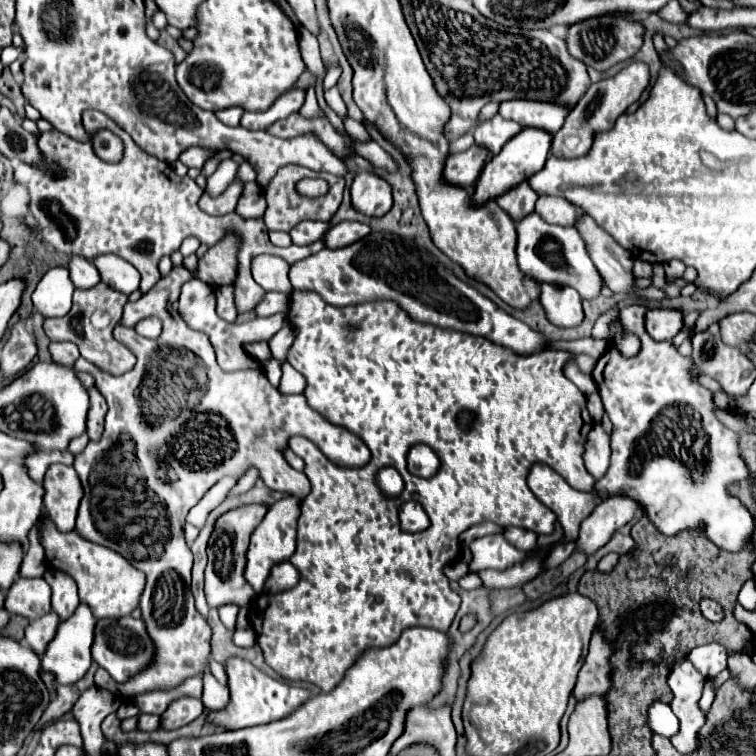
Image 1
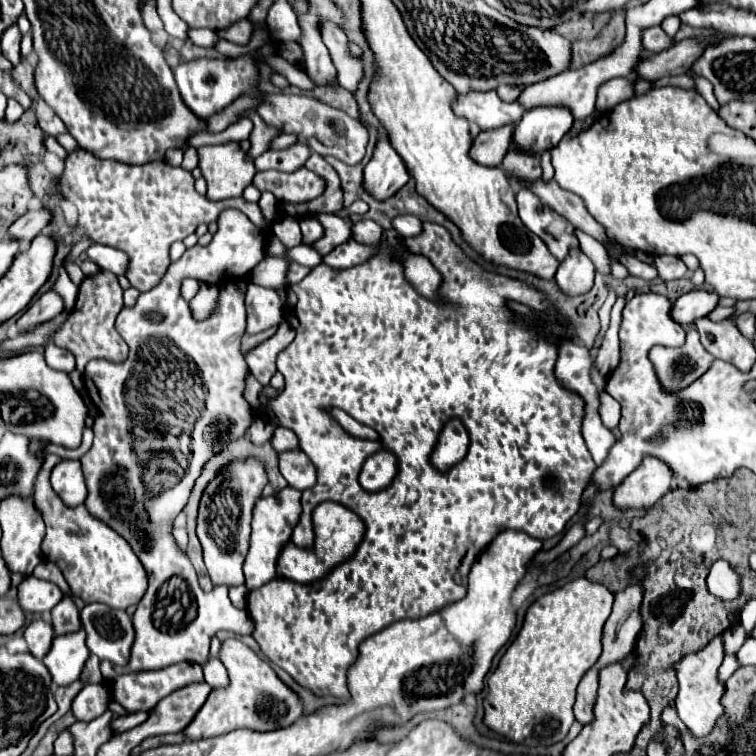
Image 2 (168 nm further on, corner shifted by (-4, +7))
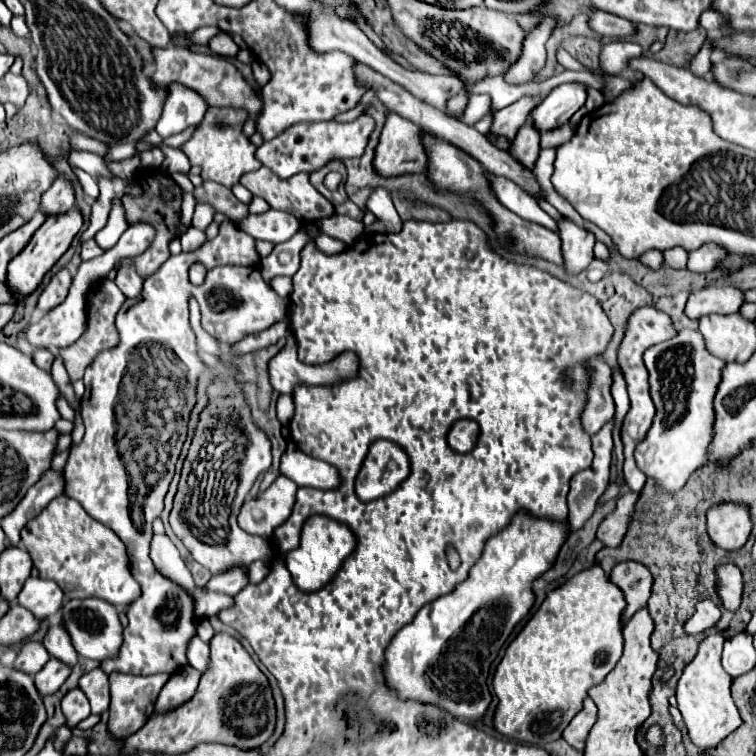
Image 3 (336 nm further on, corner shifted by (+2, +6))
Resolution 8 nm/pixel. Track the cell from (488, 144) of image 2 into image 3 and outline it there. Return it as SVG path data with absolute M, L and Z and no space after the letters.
M520 98L518 102L498 110L494 114L494 122L492 122L492 128L490 128L490 134L494 136L502 136L506 140L512 140L516 136L516 132L520 130L520 126L528 120L530 112L532 112L532 106L536 106L538 100L536 98Z

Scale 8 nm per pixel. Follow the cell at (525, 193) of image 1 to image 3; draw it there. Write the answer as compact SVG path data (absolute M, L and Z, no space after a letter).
M530 120L520 128L520 132L516 134L516 138L510 142L510 154L524 166L528 166L530 170L534 168L536 160L538 160L538 152L540 152L540 134L538 130L532 128Z

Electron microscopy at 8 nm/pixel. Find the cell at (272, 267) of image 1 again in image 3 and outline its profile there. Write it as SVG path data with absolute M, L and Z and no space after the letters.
M318 236L314 242L316 242L316 248L322 250L322 252L326 252L326 254L336 254L336 252L340 252L340 250L346 248L344 242L334 240L330 236Z

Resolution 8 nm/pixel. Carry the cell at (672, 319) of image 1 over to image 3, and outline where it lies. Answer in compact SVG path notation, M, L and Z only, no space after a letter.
M708 286L692 292L686 302L686 316L700 320L706 314L734 314L742 304L742 292L732 286Z

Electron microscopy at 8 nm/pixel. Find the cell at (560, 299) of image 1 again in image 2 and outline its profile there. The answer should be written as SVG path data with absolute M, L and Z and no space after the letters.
M574 247L562 261L556 273L556 281L564 293L584 295L592 287L594 275L596 275L594 263L582 253L580 247Z

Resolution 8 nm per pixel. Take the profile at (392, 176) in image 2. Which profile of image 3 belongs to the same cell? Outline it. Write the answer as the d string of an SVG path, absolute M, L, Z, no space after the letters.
M388 114L378 146L374 150L374 170L384 178L424 172L426 154L420 144L420 128L398 114Z

